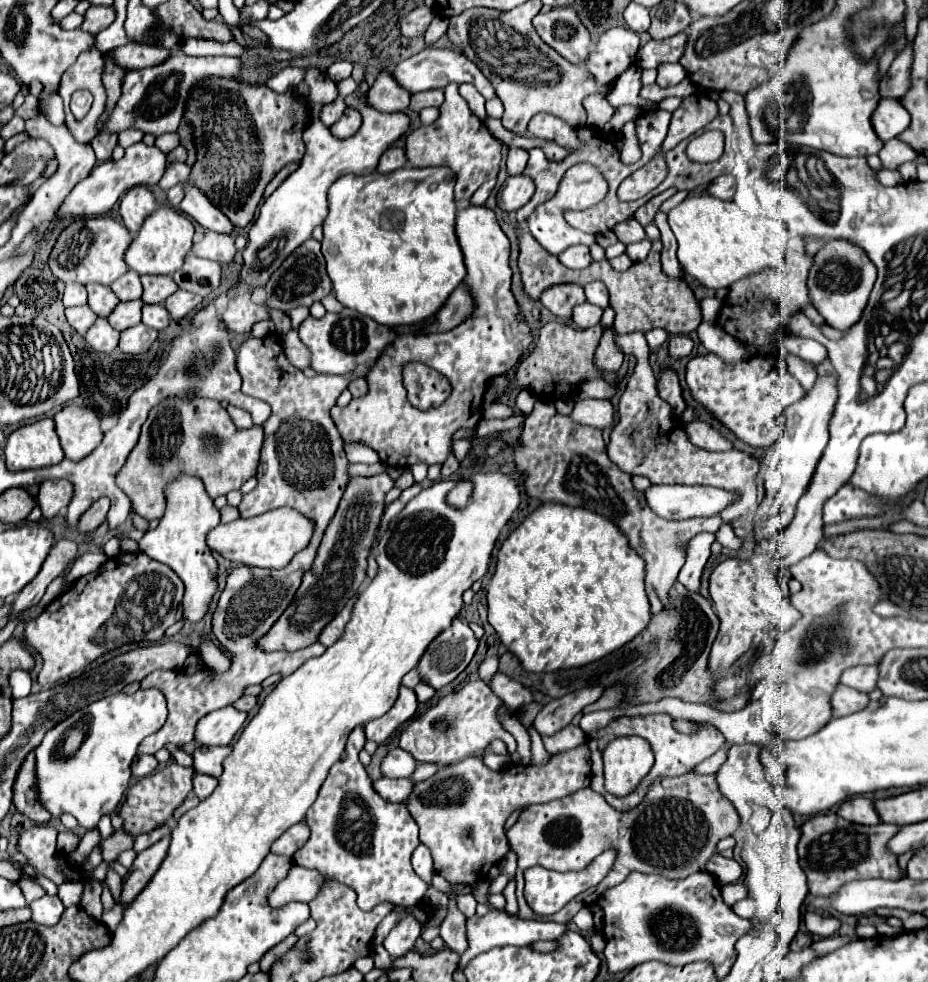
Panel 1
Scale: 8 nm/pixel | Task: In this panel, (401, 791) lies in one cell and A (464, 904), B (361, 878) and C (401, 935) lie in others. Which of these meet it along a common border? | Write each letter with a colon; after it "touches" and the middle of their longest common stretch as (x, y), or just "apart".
A: apart
B: touches (382, 797)
C: apart

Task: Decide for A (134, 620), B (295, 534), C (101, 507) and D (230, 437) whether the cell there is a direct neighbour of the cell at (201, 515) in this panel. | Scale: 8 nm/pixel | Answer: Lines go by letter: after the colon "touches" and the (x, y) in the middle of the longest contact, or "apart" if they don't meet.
A: touches (171, 569)
B: touches (206, 537)
C: apart
D: touches (178, 475)

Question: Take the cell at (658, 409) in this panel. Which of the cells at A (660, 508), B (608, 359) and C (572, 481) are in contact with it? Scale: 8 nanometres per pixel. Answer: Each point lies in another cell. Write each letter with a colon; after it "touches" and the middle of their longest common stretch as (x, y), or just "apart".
A: touches (703, 485)
B: touches (617, 345)
C: touches (615, 463)

